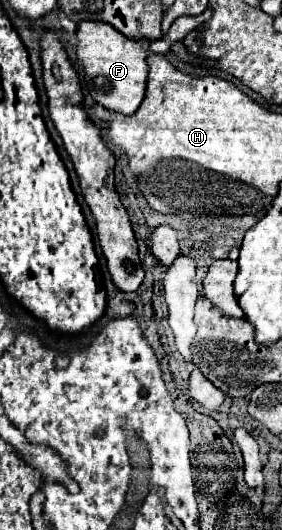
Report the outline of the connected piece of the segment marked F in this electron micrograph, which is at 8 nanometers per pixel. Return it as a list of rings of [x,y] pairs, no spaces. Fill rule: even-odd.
[[[83,20],[77,24],[77,60],[83,66],[83,90],[89,94],[97,104],[109,110],[117,110],[121,114],[133,114],[143,96],[145,96],[145,82],[147,82],[147,50],[149,40],[133,40],[125,38],[117,28],[105,22],[91,22]]]

